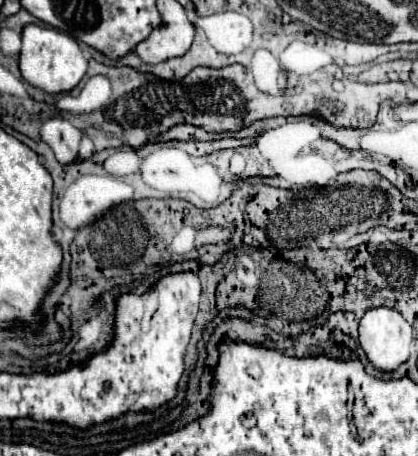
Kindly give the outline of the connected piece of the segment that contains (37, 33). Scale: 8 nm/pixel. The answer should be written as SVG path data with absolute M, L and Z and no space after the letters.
M29 23L21 31L21 51L19 51L19 69L25 81L31 85L47 91L47 93L61 93L71 91L87 71L87 59L83 57L79 43L53 27L41 27Z

